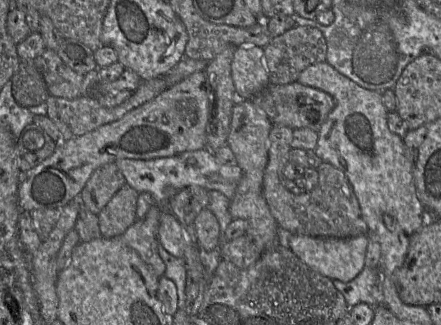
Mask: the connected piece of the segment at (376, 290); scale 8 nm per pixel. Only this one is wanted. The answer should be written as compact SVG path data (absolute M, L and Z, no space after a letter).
M364 267L351 281L332 280L334 287L344 296L351 308L356 304L365 303L372 307L384 301L383 272L378 269Z

